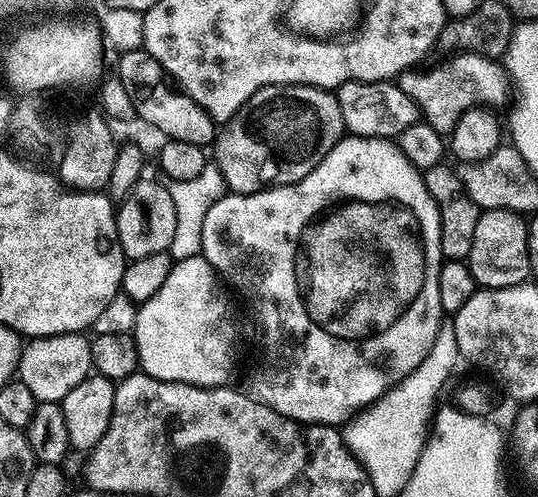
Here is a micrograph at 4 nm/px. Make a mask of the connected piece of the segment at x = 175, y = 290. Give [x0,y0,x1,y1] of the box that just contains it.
[134,255,236,389]

